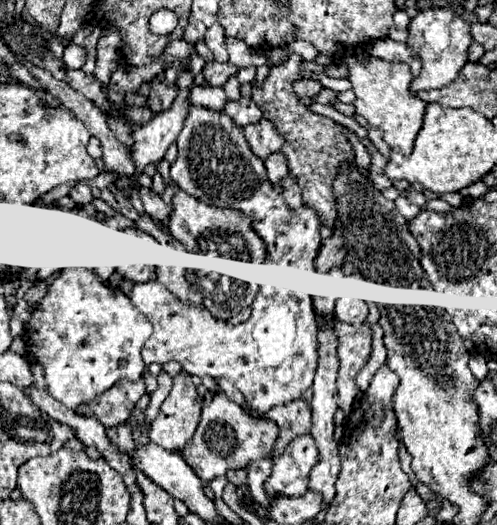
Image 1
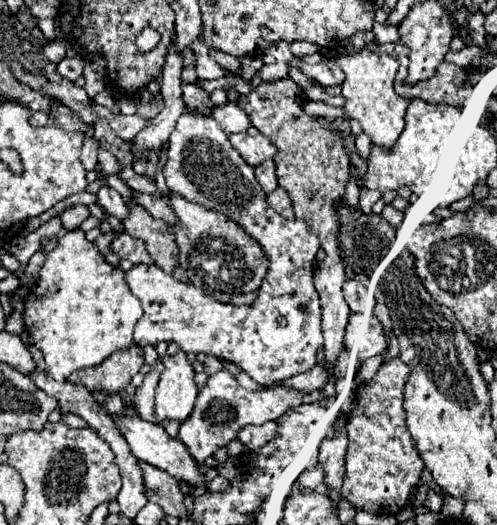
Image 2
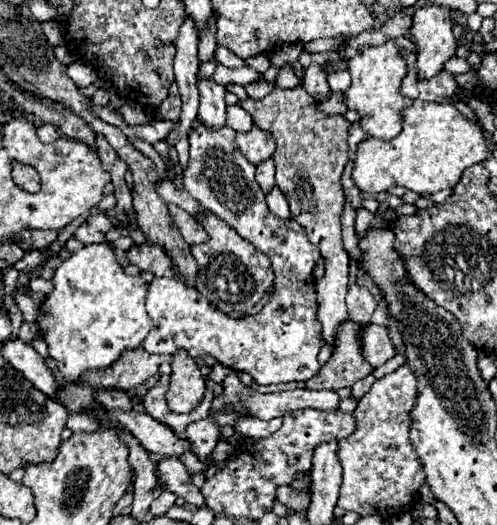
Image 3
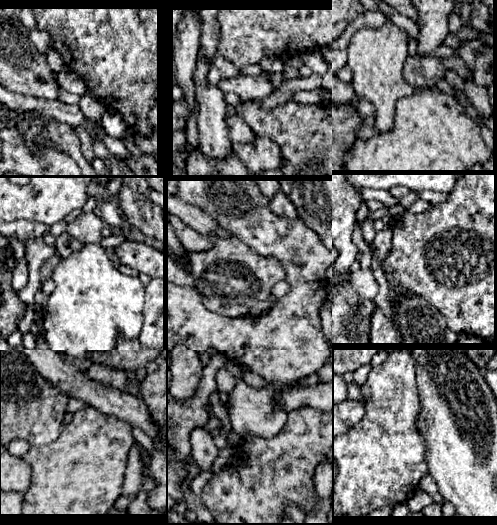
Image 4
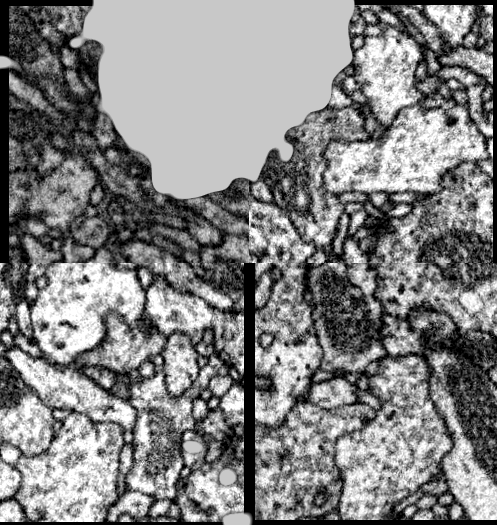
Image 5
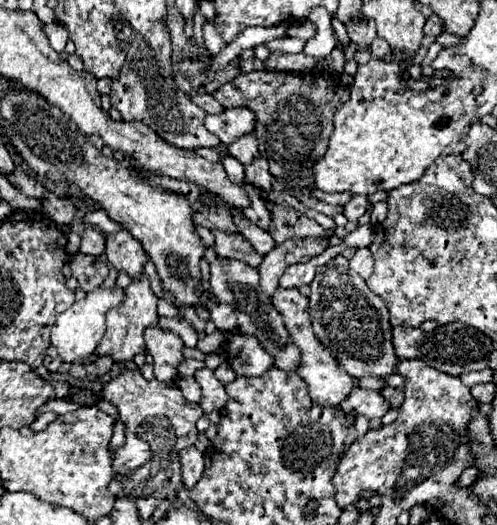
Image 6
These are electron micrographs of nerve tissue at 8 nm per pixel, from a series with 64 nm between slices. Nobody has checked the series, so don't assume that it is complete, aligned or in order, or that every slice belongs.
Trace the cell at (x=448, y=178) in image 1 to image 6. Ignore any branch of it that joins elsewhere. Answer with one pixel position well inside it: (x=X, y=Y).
(x=383, y=137)

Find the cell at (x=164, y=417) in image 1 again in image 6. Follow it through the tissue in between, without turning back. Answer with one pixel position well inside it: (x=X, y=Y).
(x=166, y=348)

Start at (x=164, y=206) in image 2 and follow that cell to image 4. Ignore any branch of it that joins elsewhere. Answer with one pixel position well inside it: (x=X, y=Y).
(x=191, y=241)

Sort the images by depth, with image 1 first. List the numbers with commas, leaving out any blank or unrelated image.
1, 2, 3, 4, 5, 6

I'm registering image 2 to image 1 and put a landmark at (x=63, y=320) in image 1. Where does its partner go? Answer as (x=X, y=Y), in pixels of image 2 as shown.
(x=60, y=298)

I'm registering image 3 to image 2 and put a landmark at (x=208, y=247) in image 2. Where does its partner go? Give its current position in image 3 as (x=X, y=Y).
(x=219, y=258)

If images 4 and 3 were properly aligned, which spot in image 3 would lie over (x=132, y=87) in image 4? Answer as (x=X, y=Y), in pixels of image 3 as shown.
(x=146, y=78)

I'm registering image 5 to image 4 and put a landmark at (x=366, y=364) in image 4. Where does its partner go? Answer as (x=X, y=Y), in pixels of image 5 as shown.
(x=364, y=368)

